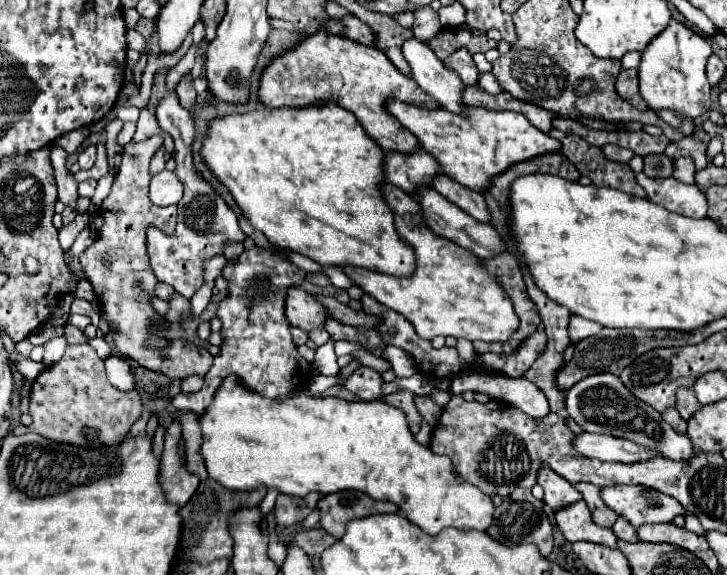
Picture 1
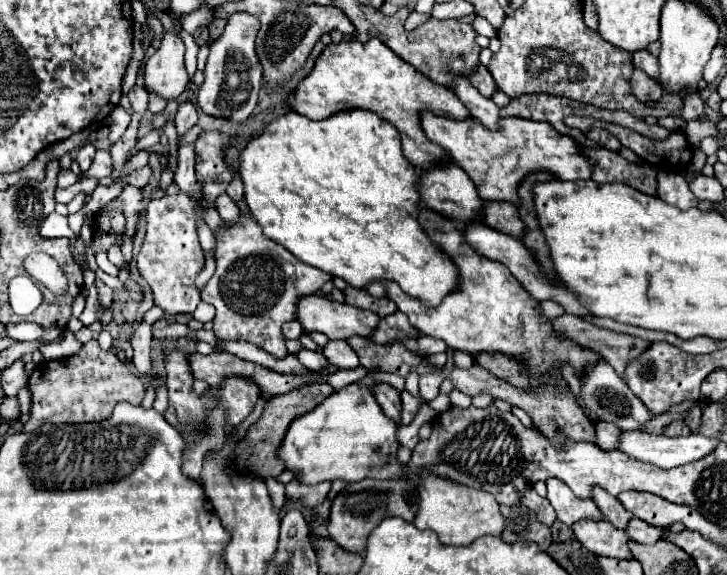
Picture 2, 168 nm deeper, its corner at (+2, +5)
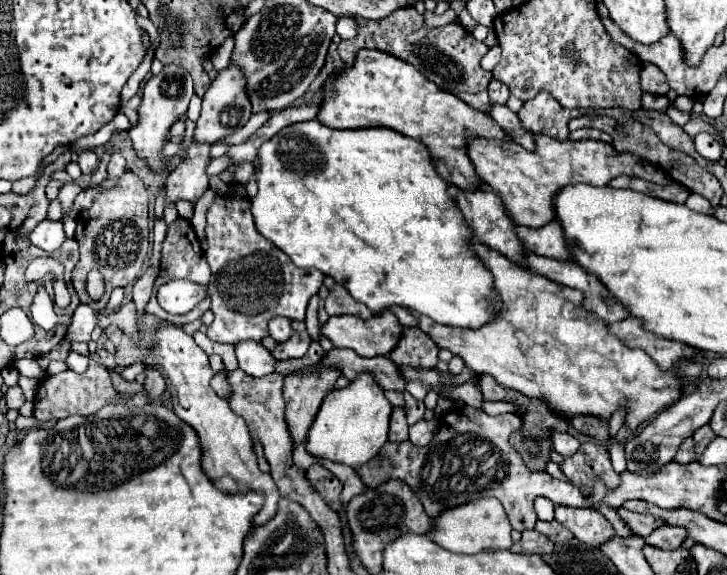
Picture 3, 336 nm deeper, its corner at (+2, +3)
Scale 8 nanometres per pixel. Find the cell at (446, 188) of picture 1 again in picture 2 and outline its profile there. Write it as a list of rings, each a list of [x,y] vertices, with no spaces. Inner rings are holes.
[[[486,204],[486,210],[484,210],[484,222],[494,228],[494,230],[500,230],[508,236],[522,236],[524,238],[524,222],[520,220],[520,214],[518,214],[518,208],[512,206],[512,204]]]

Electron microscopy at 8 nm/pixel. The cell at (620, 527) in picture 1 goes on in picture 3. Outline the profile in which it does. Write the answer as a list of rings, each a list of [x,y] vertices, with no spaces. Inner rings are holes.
[[[662,526],[662,528],[656,528],[650,536],[646,536],[644,540],[650,544],[650,546],[656,546],[656,548],[664,548],[664,550],[674,550],[682,544],[682,540],[686,538],[686,530],[684,528],[676,528],[676,526]]]

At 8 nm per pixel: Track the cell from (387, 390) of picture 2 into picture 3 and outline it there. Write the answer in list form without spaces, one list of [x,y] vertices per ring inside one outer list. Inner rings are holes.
[[[394,408],[390,416],[390,442],[408,440],[408,424],[402,408]]]

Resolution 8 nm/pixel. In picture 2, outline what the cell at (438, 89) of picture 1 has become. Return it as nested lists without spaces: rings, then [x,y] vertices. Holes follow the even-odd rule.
[[[458,76],[452,90],[464,102],[464,106],[470,110],[472,118],[480,120],[490,130],[498,130],[500,128],[500,124],[498,124],[498,120],[500,120],[500,114],[498,114],[500,108],[490,98],[482,96],[478,90],[474,90],[474,86],[466,78]]]

